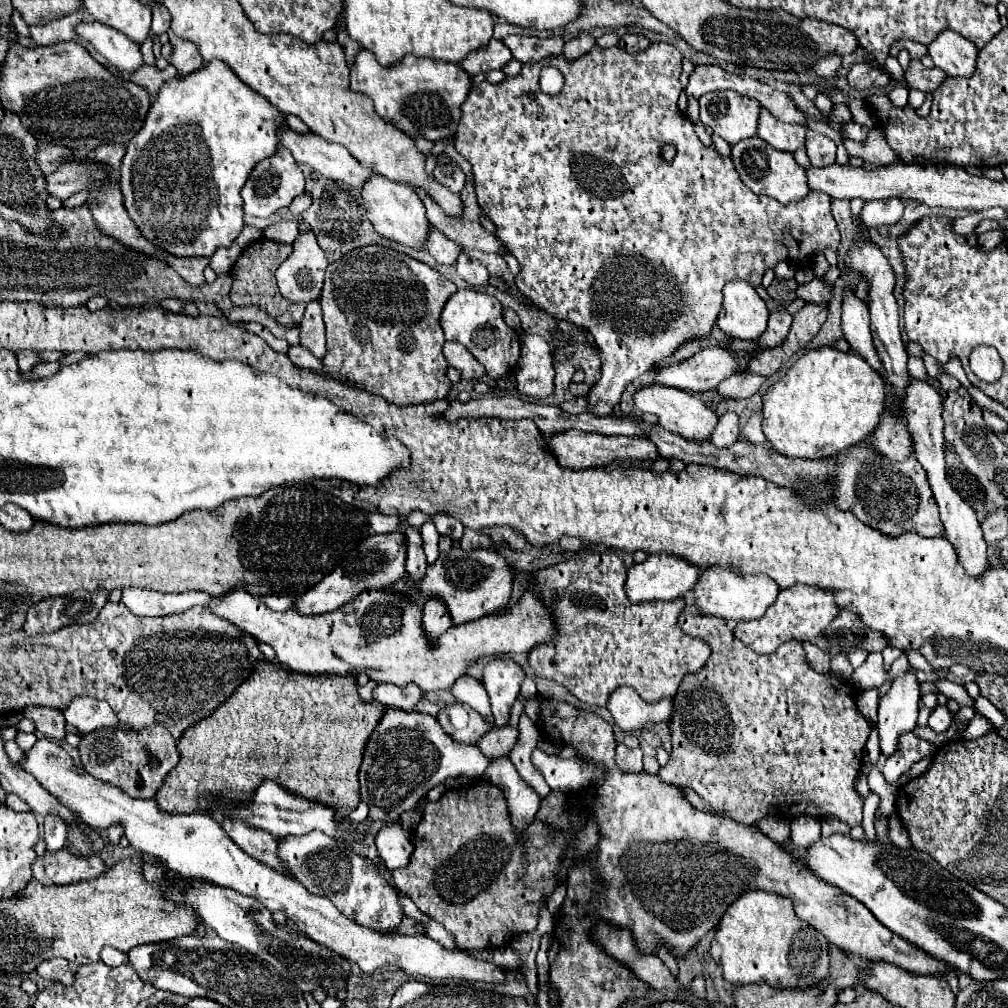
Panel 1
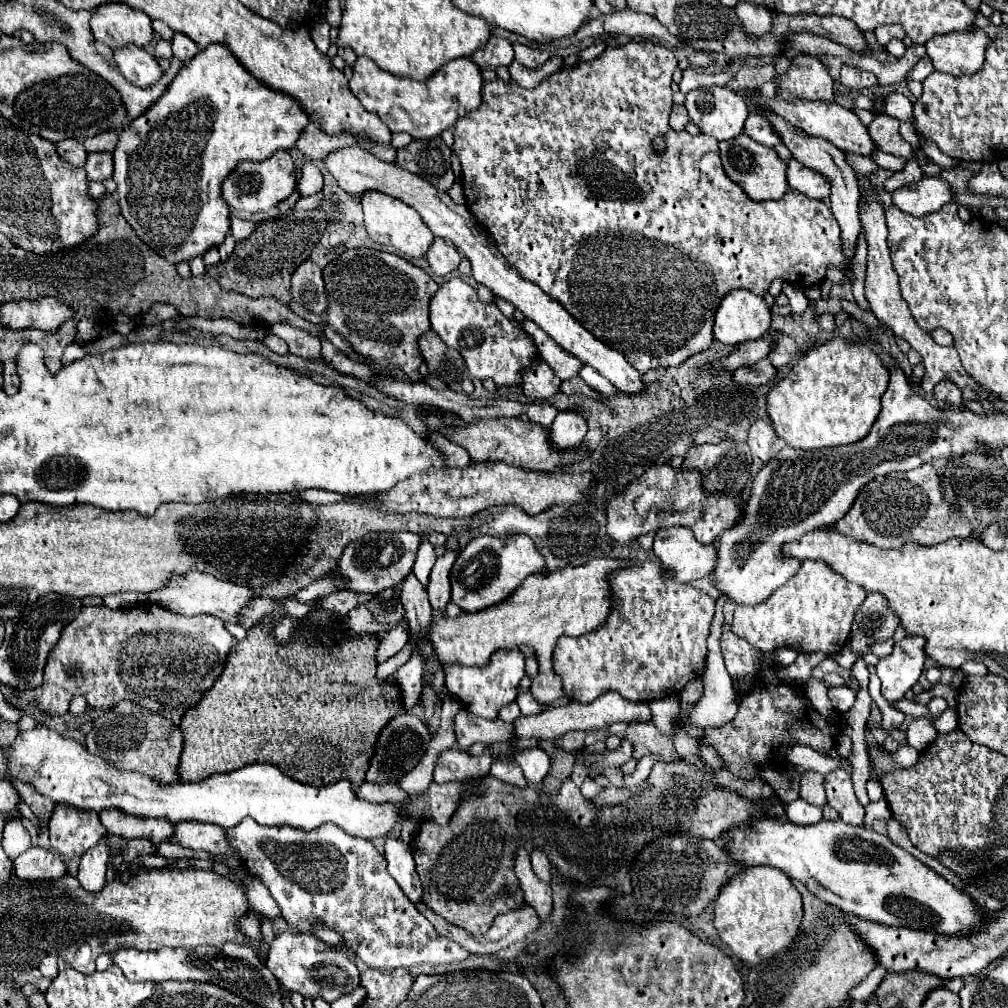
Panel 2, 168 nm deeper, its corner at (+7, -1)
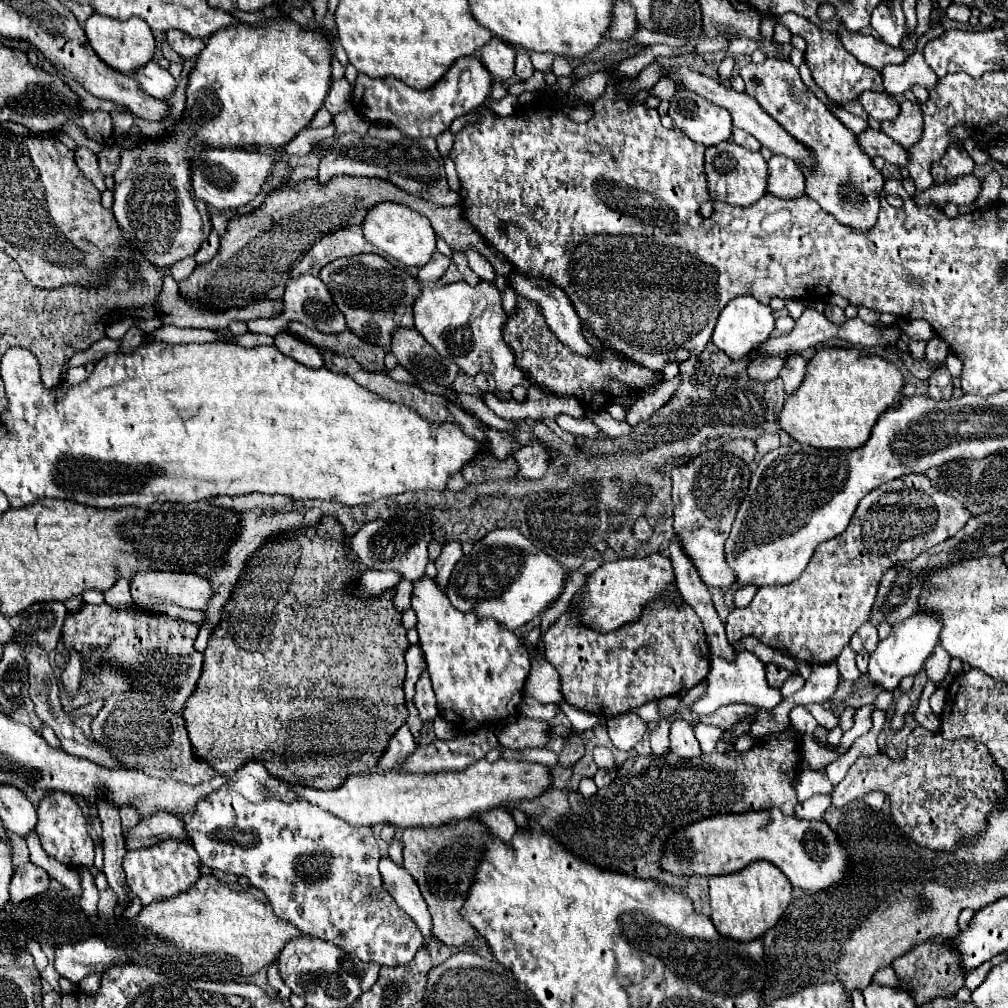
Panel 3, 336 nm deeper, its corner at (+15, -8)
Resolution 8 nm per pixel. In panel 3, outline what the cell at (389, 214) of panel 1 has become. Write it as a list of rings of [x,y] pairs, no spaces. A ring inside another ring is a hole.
[[[380,202],[374,208],[370,208],[364,216],[362,232],[372,246],[400,260],[408,268],[424,266],[436,250],[436,234],[432,232],[432,226],[428,224],[428,220],[424,220],[424,216],[420,216],[418,212],[412,212],[410,208],[404,208],[392,202]]]

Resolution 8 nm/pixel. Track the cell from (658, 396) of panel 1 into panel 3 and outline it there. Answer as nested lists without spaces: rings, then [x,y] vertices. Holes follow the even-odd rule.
[[[510,274],[506,278],[506,284],[508,288],[512,288],[518,296],[534,302],[538,308],[540,308],[540,314],[544,314],[544,320],[546,320],[546,326],[556,334],[556,338],[568,346],[572,352],[580,354],[580,356],[586,356],[586,358],[594,358],[598,362],[602,362],[602,356],[596,348],[592,348],[584,334],[582,334],[582,326],[580,326],[580,318],[576,316],[576,312],[572,312],[572,304],[568,304],[568,296],[564,296],[564,292],[560,292],[558,288],[552,288],[550,284],[544,284],[544,280],[524,280],[524,276],[520,274]]]

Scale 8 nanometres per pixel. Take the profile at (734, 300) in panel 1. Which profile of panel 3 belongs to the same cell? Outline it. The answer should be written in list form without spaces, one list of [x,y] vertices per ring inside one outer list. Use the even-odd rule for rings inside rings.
[[[736,296],[720,312],[714,334],[712,334],[712,342],[730,358],[744,358],[748,356],[752,348],[762,344],[770,336],[772,330],[774,330],[774,316],[772,316],[770,306],[764,306],[752,300],[752,296]]]

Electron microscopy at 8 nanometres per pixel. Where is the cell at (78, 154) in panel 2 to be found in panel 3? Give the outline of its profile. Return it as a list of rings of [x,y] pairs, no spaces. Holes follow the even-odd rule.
[[[78,146],[76,152],[74,152],[74,160],[76,160],[76,166],[78,170],[100,190],[104,192],[106,186],[104,186],[104,176],[100,176],[100,170],[98,170],[98,164],[96,164],[96,154],[92,150],[88,150],[86,146]]]

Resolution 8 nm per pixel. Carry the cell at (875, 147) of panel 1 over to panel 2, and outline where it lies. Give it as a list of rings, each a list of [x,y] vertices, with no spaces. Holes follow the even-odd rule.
[[[878,115],[872,123],[870,123],[870,135],[876,141],[876,147],[880,151],[888,151],[894,155],[902,155],[902,157],[910,157],[912,155],[912,147],[908,141],[904,141],[904,137],[900,135],[900,121],[888,115]]]

